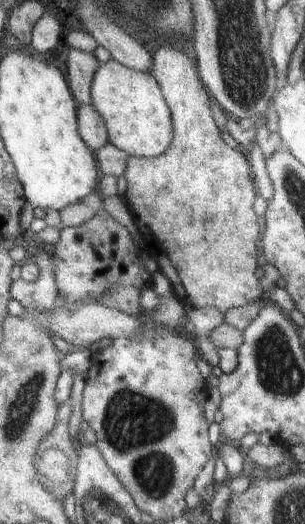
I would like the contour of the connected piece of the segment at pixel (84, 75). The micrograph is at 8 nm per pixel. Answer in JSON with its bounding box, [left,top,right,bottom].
[63,48,100,106]

